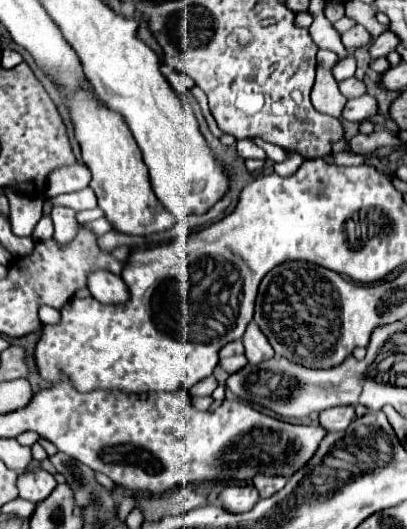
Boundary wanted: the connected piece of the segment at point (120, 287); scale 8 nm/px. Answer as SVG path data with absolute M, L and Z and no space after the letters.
M93 270L87 278L87 288L99 302L105 304L119 304L129 298L127 286L121 276L109 270Z

